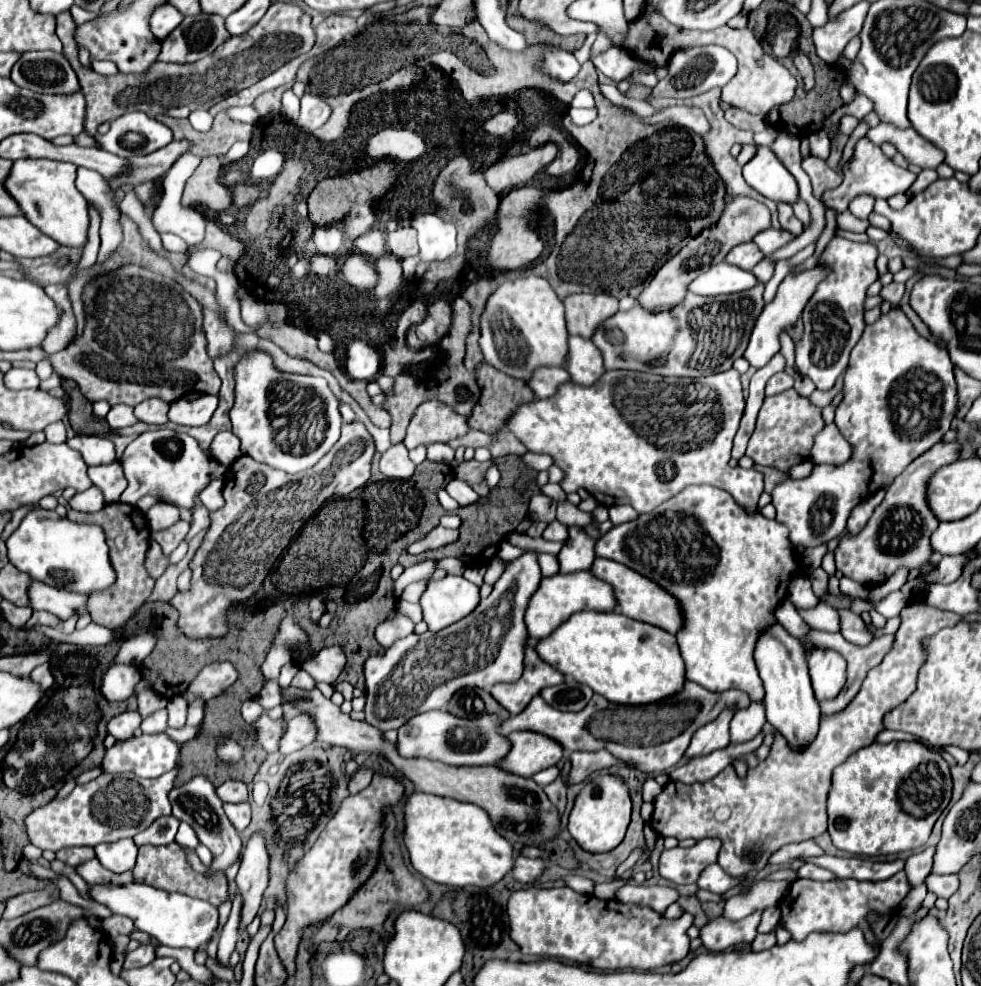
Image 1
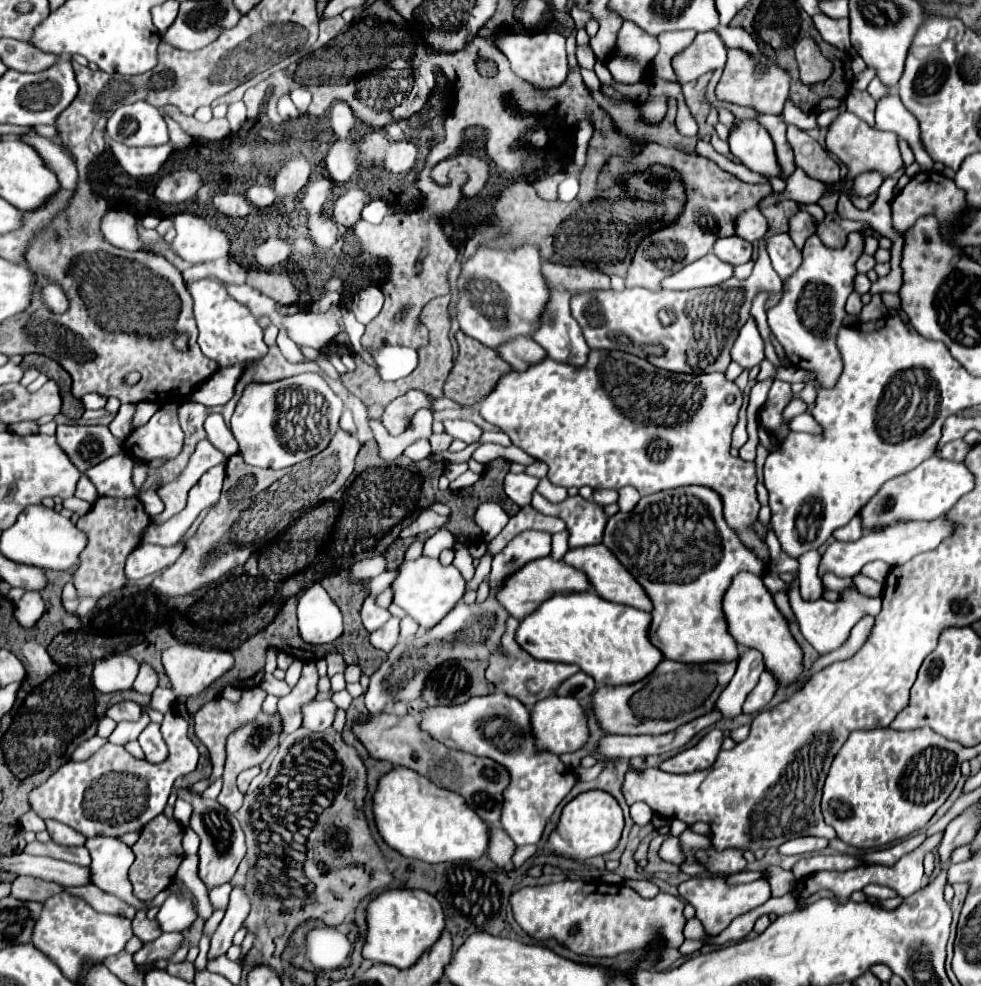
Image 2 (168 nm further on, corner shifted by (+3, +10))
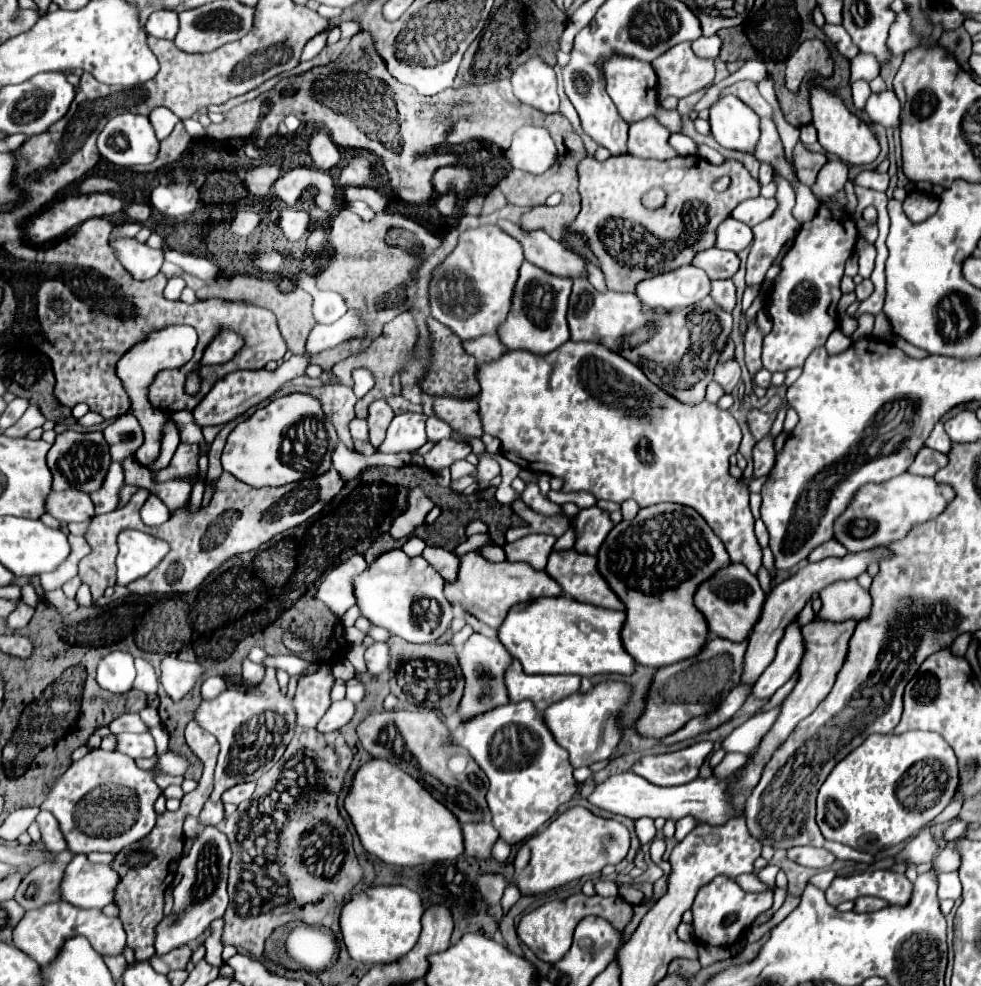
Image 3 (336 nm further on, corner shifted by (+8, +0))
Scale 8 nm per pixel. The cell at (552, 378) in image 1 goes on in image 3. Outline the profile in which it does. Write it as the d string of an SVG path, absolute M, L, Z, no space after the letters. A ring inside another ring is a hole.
M493 333L487 335L479 335L471 341L463 341L463 349L473 355L477 359L477 363L481 361L495 361L497 357L501 357L501 353L507 351L505 345L501 345L499 337Z

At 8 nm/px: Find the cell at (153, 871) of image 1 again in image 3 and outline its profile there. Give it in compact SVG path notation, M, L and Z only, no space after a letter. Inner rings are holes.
M193 721L187 725L185 739L187 739L187 745L191 747L191 751L203 763L203 775L199 779L197 789L183 795L181 807L177 811L165 811L165 813L157 815L157 823L155 823L153 831L147 837L139 839L137 843L115 853L115 859L111 863L111 867L119 873L119 885L115 889L113 903L119 907L119 919L127 933L127 945L135 951L137 961L151 959L155 955L153 929L155 929L157 921L161 921L161 917L163 917L163 895L165 895L165 889L173 881L173 873L175 873L173 869L183 855L183 843L185 843L183 821L187 815L197 817L201 811L201 805L209 799L209 793L213 791L213 769L215 769L217 753L219 753L217 739L211 733L203 731L199 725L193 725Z

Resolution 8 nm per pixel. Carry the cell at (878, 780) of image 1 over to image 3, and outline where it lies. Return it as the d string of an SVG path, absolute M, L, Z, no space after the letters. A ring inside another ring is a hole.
M937 733L873 735L839 761L817 795L817 825L825 839L857 851L879 853L913 837L953 799L959 785L957 757Z

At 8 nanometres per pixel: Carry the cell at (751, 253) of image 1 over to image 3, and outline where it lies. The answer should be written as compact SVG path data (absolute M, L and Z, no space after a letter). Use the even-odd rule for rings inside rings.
M711 247L697 253L691 265L703 269L709 279L731 279L739 269L739 257L735 253Z

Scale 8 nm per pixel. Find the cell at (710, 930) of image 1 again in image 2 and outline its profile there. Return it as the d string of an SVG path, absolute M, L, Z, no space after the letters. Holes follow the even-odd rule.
M708 877L708 879L688 879L680 883L680 897L688 901L696 909L696 917L702 921L704 929L708 935L718 935L722 933L736 917L760 907L770 899L770 885L764 879L746 883L746 885L726 885L724 879L720 877Z

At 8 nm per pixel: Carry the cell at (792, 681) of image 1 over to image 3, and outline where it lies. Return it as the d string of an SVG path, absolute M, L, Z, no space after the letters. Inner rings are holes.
M729 563L727 567L717 569L707 581L703 581L697 587L693 595L693 603L703 613L709 631L729 641L745 641L749 637L761 613L763 601L765 601L765 593L757 577L741 563Z

